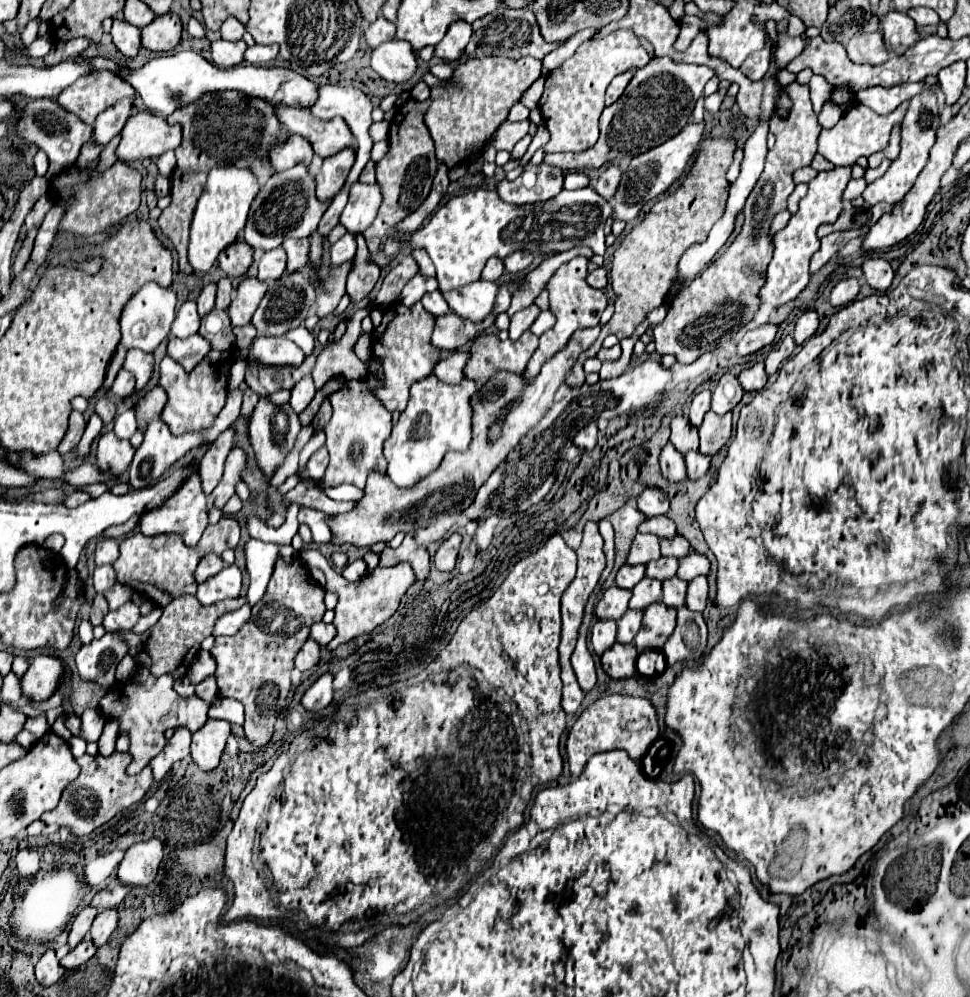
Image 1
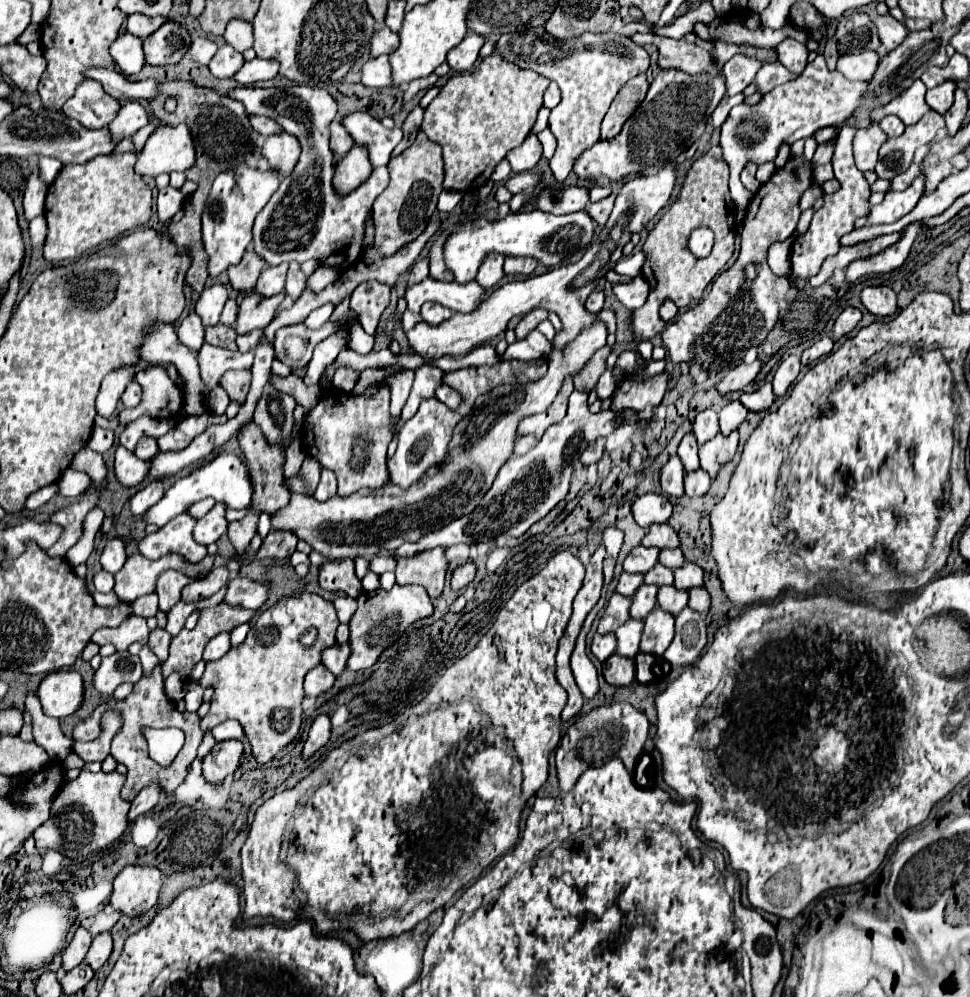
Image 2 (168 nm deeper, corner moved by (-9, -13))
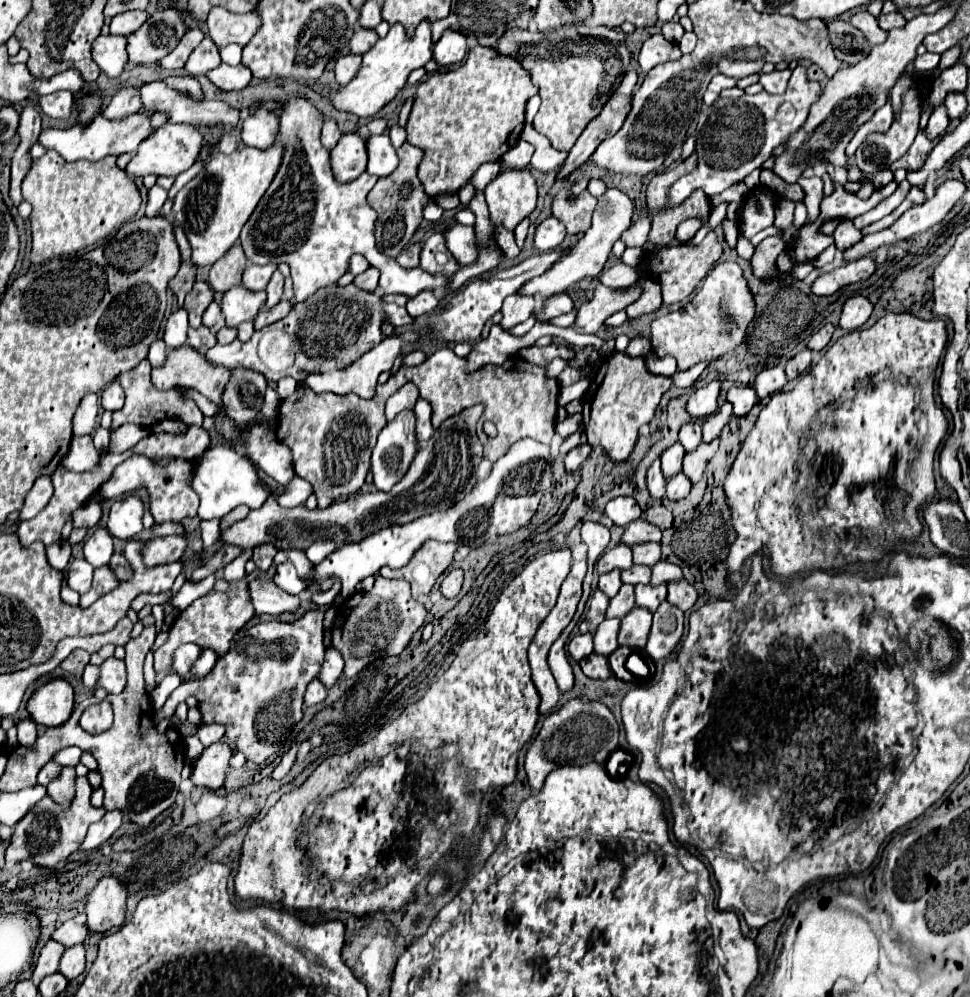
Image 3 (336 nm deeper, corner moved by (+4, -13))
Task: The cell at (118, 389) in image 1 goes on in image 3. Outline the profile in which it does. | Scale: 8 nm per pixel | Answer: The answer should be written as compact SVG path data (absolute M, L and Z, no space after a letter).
M117 380L111 382L111 384L101 392L101 406L103 406L105 410L115 412L115 410L119 410L119 408L123 406L123 402L125 402L125 392L123 392L123 388L121 388L121 384L119 384Z

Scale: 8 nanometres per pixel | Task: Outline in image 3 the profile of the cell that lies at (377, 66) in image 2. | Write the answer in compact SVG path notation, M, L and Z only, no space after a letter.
M355 54L337 58L335 78L337 78L337 82L339 82L341 86L349 84L349 80L353 80L353 76L357 76L357 68L361 66L361 60L363 60L363 56L355 56Z

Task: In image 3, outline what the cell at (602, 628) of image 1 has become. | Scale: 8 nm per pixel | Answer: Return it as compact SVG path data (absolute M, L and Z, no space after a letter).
M577 634L569 642L569 654L573 660L583 660L593 652L593 636L591 634Z

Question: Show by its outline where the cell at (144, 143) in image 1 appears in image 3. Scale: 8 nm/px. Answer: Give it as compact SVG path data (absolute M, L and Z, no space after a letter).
M163 124L161 128L157 128L149 138L145 138L139 144L137 154L131 158L131 162L125 168L125 174L135 178L135 176L147 176L147 174L155 174L155 176L179 176L181 172L189 170L195 160L197 154L201 150L203 144L203 132L201 128L193 126L193 124Z

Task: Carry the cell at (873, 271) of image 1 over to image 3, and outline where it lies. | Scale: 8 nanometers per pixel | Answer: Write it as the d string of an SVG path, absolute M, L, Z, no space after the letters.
M853 296L843 304L843 314L839 320L839 326L845 330L861 328L873 312L873 304L865 296Z

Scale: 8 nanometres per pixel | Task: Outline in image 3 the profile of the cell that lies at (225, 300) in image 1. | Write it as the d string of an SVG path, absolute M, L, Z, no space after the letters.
M211 302L209 308L205 310L205 314L203 314L203 324L205 324L207 328L211 328L213 332L217 332L217 330L221 330L221 328L225 326L225 320L223 320L223 314L221 314L221 308L219 308L217 302Z

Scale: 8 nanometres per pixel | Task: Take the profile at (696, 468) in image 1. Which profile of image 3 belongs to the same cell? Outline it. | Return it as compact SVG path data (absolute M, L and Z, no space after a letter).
M679 472L677 476L673 476L673 478L667 482L667 498L669 498L669 500L681 500L681 498L685 498L689 492L691 492L691 482L689 482L689 478L687 478L683 472Z

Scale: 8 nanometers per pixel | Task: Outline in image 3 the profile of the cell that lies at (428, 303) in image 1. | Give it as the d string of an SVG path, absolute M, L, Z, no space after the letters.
M421 292L407 302L407 312L411 318L419 318L429 314L437 304L439 304L439 298L433 292Z

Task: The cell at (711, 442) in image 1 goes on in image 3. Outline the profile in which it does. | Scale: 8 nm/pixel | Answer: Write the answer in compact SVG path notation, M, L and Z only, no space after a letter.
M713 440L713 442L709 442L709 444L703 442L703 444L699 444L693 452L687 452L687 454L685 454L683 472L687 474L687 478L689 478L693 484L699 482L699 478L701 478L703 472L705 472L705 466L707 466L709 460L715 456L717 448L719 448L719 440Z

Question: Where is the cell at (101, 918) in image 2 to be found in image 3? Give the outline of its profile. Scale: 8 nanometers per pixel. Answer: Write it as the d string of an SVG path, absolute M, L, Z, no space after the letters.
M67 920L53 932L51 938L69 948L73 944L81 944L87 938L87 934L89 934L89 928L85 928L85 924L77 924L75 920Z

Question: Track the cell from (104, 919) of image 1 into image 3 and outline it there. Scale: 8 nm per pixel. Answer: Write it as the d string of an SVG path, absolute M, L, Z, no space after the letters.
M77 944L73 948L67 948L63 958L61 958L61 964L59 964L59 972L63 976L67 976L69 980L77 978L81 972L85 970L85 946L83 944Z

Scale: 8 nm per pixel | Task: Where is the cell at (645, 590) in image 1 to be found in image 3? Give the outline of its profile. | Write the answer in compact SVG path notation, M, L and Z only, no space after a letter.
M623 584L621 590L617 592L615 598L611 598L611 604L607 608L607 618L623 618L635 608L635 596L633 596L633 586Z

